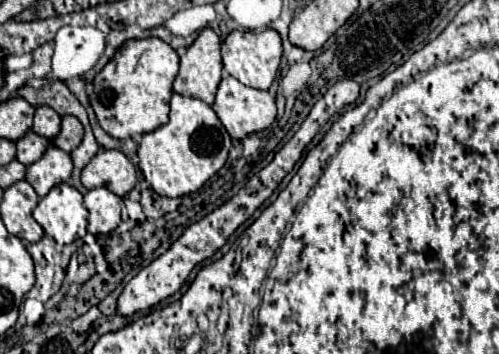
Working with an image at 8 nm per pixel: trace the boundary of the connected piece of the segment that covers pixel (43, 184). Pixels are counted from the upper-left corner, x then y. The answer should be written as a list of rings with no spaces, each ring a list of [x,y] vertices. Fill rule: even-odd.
[[[50,146],[40,160],[28,166],[26,180],[32,184],[38,196],[46,196],[50,188],[54,188],[60,182],[66,182],[72,172],[72,160],[70,154],[64,150]]]

